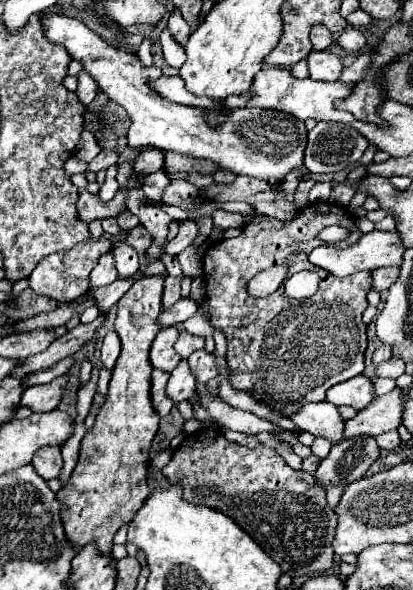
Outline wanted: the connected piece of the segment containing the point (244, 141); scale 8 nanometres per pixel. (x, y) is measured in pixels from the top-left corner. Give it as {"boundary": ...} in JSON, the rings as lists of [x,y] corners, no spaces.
{"boundary":[[[43,16],[43,26],[45,26],[45,36],[51,42],[59,42],[67,48],[67,52],[83,62],[83,68],[93,76],[93,80],[99,84],[99,88],[109,96],[109,100],[117,102],[123,106],[131,118],[131,126],[127,132],[127,140],[131,148],[139,146],[155,146],[161,150],[173,150],[181,154],[189,154],[193,158],[205,158],[211,162],[217,162],[221,168],[245,174],[245,176],[255,176],[255,178],[285,178],[287,172],[303,164],[303,138],[305,138],[305,124],[297,118],[293,118],[287,112],[277,112],[277,110],[263,110],[263,108],[239,108],[229,114],[229,122],[221,126],[221,130],[213,130],[205,122],[205,112],[201,108],[191,108],[191,106],[181,106],[175,102],[169,102],[161,98],[149,82],[161,76],[161,68],[157,66],[143,66],[135,54],[125,54],[121,50],[115,50],[107,42],[103,42],[95,32],[91,32],[81,20],[69,18],[69,16]]]}

